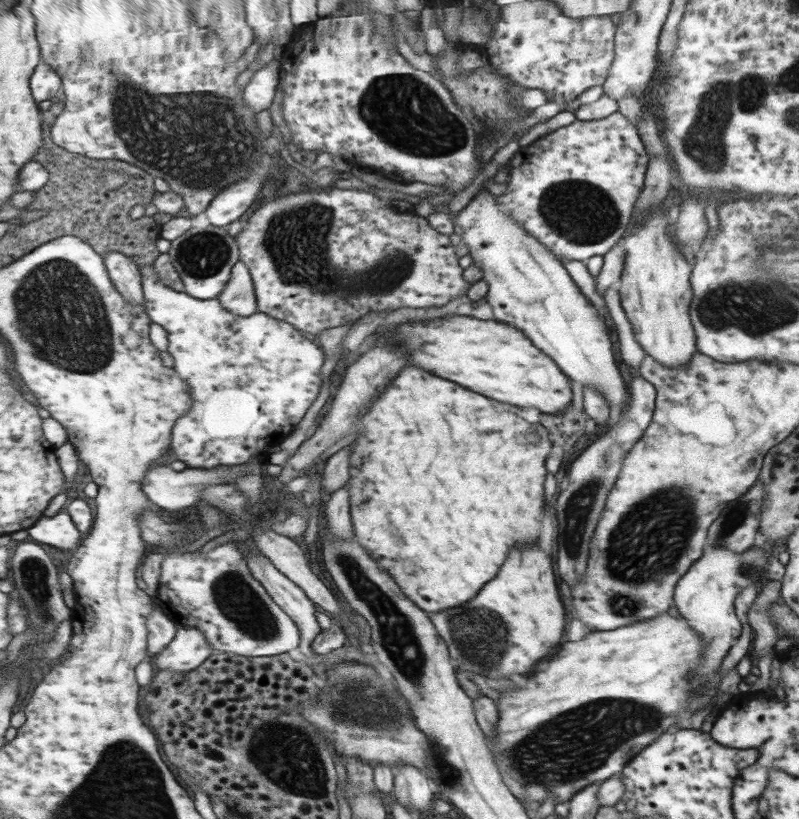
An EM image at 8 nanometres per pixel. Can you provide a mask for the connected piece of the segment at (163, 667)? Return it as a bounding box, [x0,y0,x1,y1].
[151,624,214,672]

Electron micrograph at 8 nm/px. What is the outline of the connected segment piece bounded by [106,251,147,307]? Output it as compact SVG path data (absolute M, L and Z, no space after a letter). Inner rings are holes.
M110 251L106 260L116 288L124 294L129 303L146 307L145 287L138 264L126 254L118 251Z

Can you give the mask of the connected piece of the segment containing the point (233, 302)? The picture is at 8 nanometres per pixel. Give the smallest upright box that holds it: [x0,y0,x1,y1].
[220,260,259,316]

